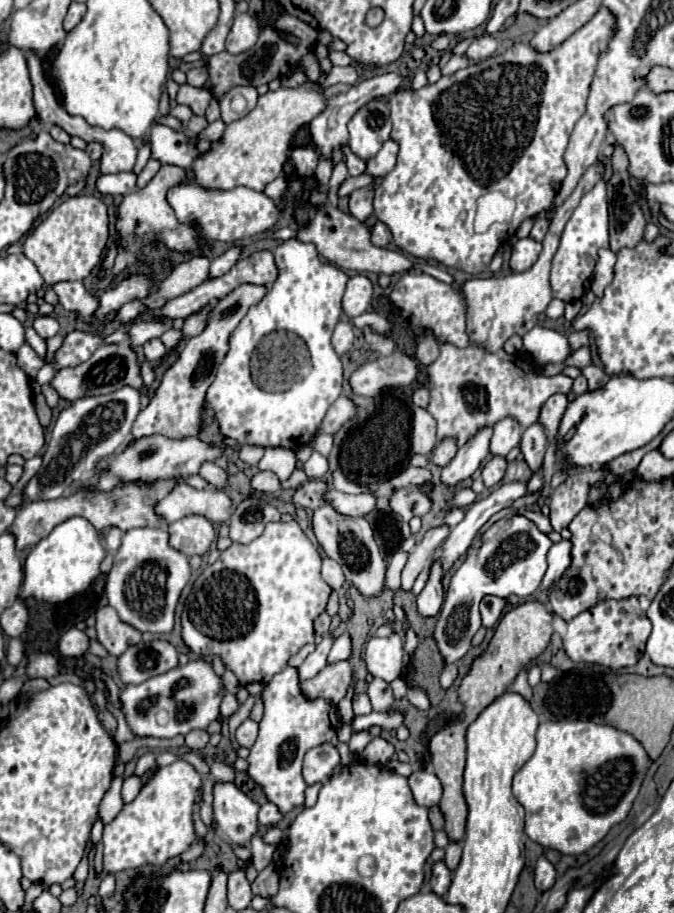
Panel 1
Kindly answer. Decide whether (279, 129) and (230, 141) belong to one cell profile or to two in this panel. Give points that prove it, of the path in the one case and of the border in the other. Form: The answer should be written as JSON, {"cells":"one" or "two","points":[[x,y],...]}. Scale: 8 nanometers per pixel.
{"cells":"one","points":[[254,132]]}

